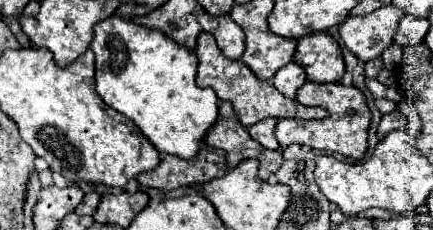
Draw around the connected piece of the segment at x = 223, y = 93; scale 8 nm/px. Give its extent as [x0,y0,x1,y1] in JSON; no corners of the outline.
[196,32,328,128]

